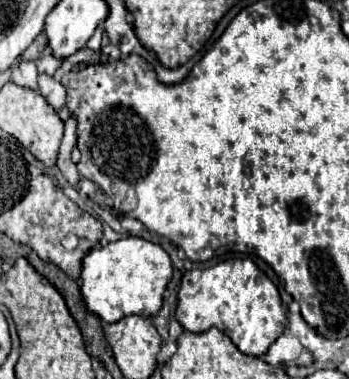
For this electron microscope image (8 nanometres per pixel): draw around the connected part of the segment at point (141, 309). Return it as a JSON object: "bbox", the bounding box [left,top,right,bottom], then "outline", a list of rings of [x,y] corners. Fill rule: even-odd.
{"bbox":[81,236,171,324],"outline":[[[127,236],[107,246],[89,250],[81,266],[81,296],[87,310],[109,324],[131,314],[151,318],[161,308],[163,292],[171,276],[171,260],[159,244]]]}

